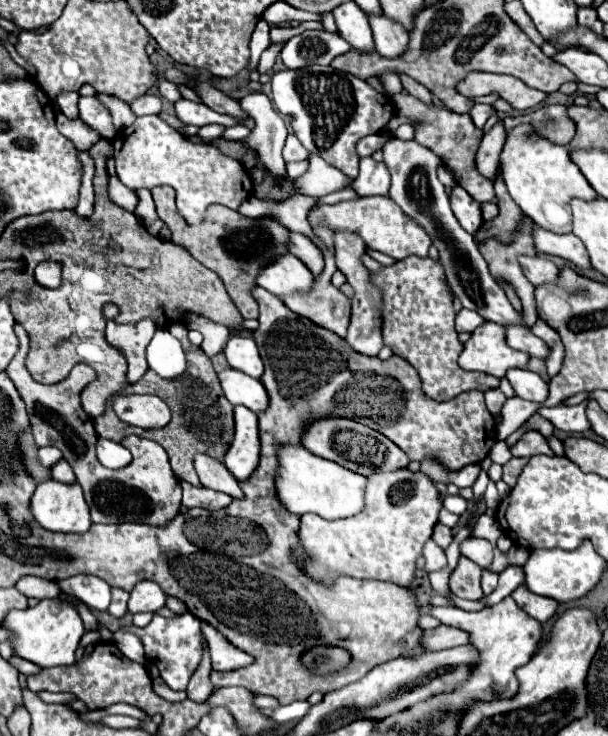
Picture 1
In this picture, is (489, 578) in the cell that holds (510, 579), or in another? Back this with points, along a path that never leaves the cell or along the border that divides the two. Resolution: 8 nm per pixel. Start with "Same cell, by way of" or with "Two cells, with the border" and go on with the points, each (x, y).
Two cells, with the border (484, 596), (490, 596), (497, 589), (498, 575)

